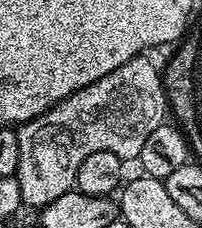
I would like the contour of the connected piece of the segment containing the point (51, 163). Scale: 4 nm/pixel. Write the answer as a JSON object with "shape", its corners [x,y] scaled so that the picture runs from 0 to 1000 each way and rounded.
{"shape":[[[713,237],[678,241],[485,355],[282,447],[193,513],[89,553],[79,579],[94,601],[99,689],[79,781],[119,904],[208,917],[356,833],[376,807],[391,728],[450,671],[550,667],[609,706],[673,702],[693,684],[733,588],[822,526],[837,487],[802,316],[738,254],[748,250]]]}

